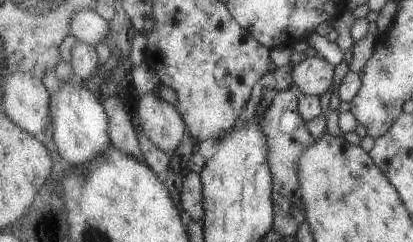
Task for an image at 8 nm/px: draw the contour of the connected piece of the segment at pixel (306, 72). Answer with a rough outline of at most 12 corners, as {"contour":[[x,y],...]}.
{"contour":[[317,54],[293,66],[305,95],[332,88],[335,66]]}

